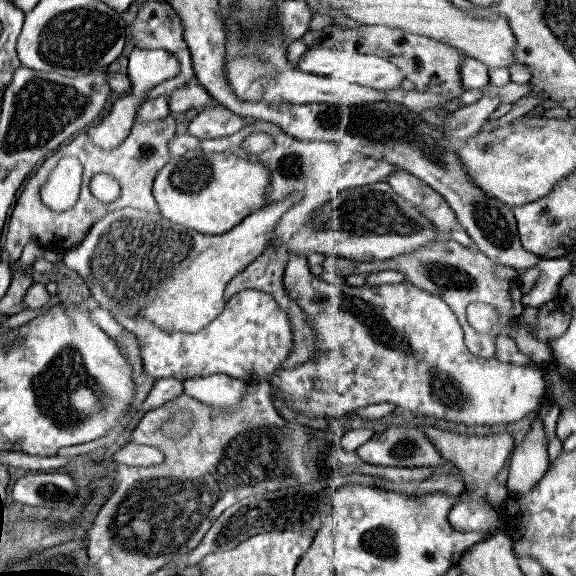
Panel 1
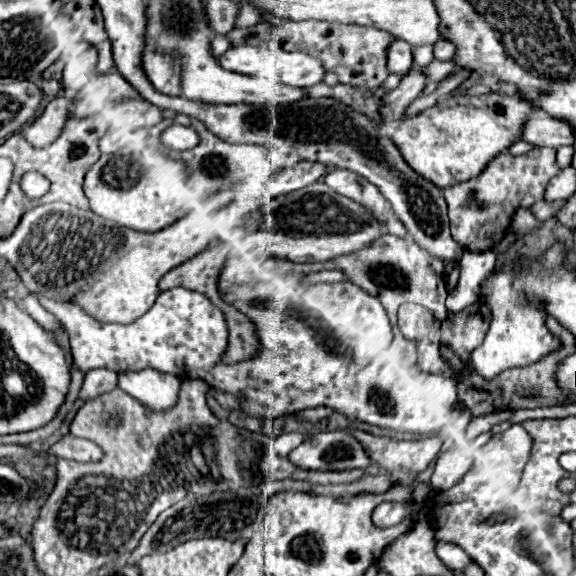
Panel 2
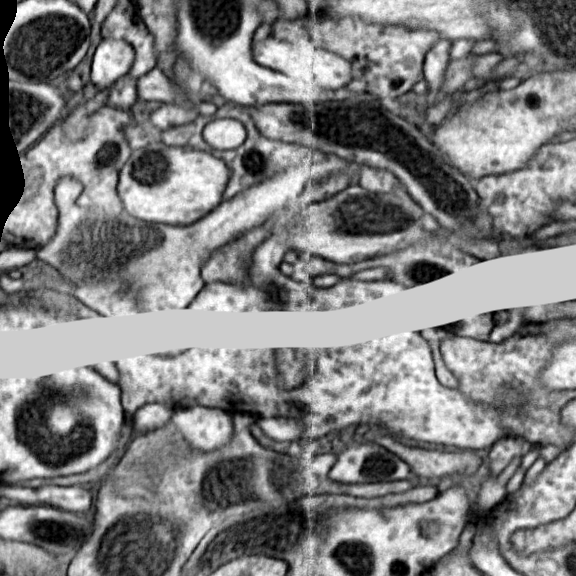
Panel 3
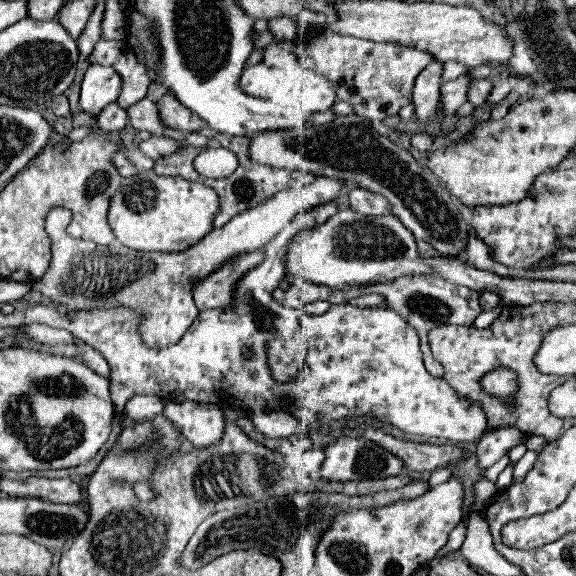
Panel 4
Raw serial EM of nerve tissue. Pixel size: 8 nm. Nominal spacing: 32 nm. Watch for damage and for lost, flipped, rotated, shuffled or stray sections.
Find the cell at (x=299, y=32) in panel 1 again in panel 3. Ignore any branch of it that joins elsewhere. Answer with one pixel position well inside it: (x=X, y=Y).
(x=271, y=12)

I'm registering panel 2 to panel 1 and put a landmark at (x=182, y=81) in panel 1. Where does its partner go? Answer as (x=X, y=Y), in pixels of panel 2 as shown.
(x=102, y=72)

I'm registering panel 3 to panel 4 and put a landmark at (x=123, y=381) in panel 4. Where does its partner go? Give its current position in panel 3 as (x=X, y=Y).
(x=135, y=388)

